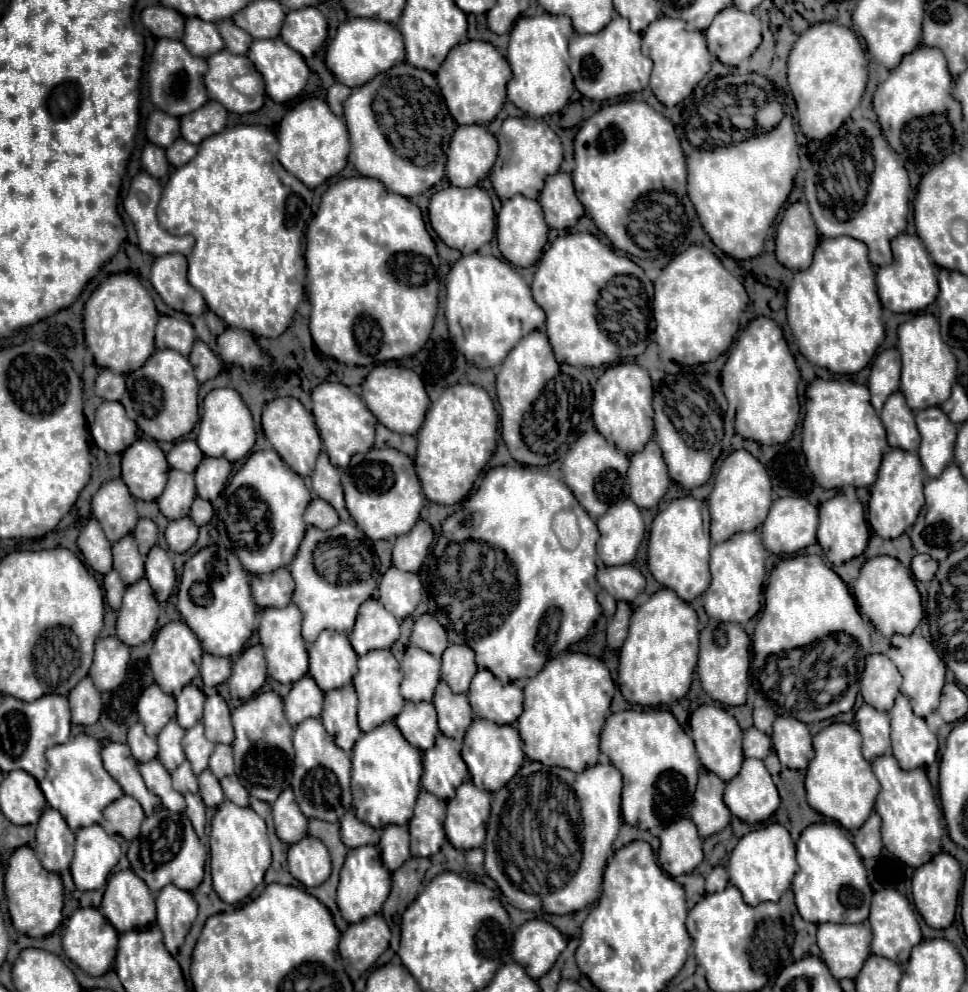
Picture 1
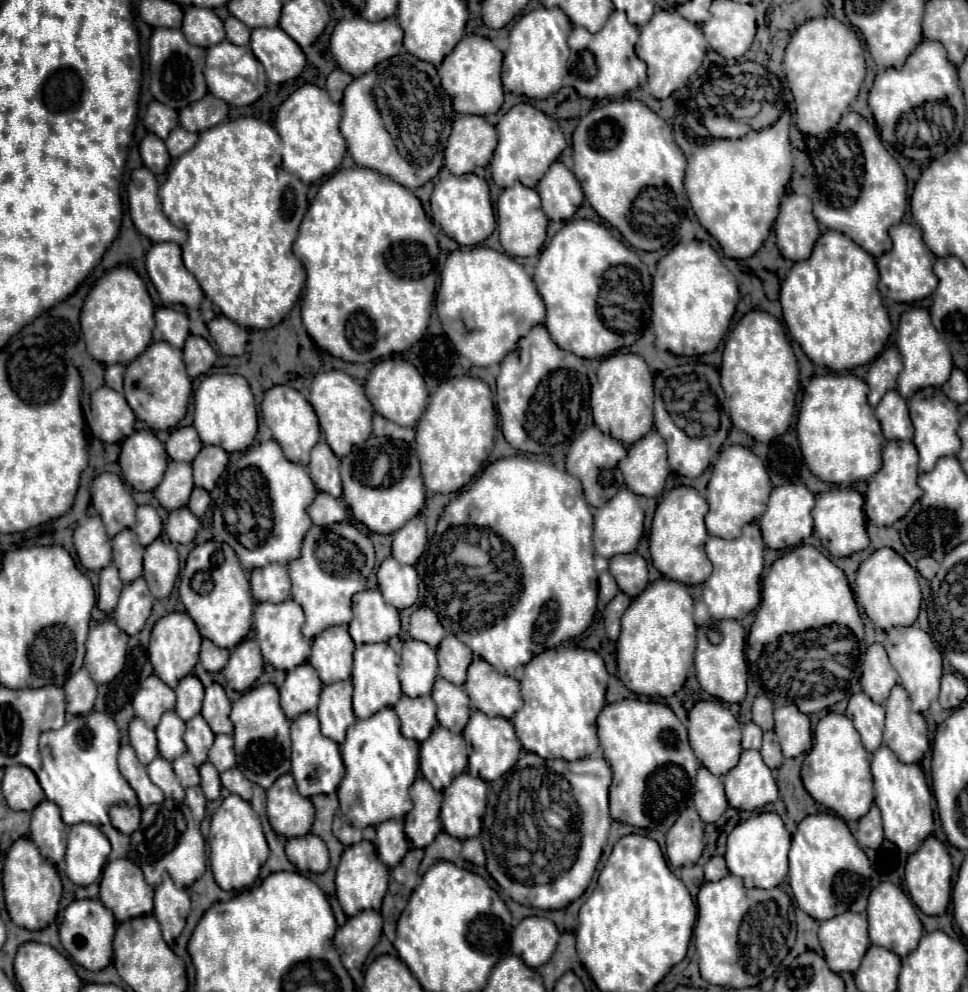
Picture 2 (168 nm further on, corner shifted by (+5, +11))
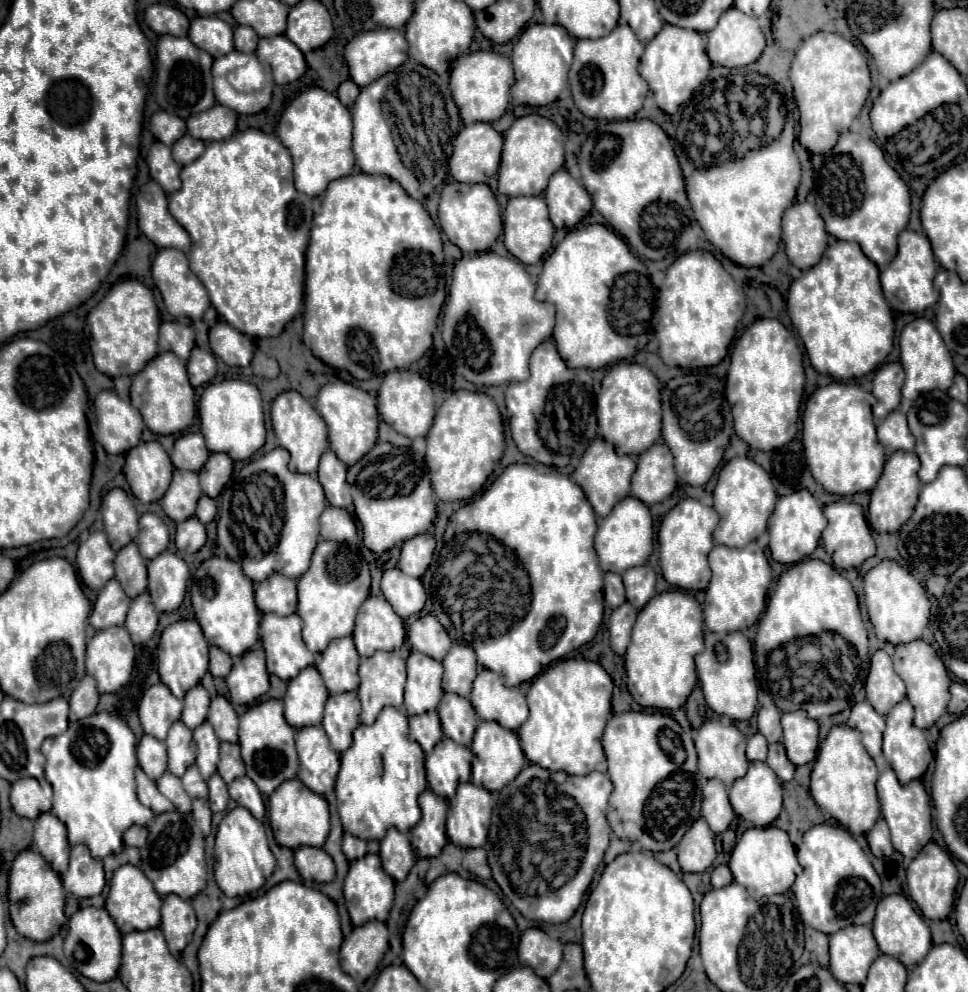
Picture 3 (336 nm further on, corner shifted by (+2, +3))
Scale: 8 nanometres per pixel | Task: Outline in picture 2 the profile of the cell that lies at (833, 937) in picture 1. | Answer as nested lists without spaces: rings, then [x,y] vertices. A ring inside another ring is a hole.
[[[845,911],[833,919],[821,921],[819,941],[831,971],[855,973],[861,965],[861,957],[871,945],[867,937],[865,913]]]

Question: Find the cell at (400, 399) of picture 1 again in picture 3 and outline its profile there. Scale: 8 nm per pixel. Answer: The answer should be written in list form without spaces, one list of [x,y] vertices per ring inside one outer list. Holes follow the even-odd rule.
[[[390,371],[384,381],[382,387],[378,391],[378,411],[380,417],[392,425],[398,433],[416,439],[416,437],[426,437],[434,413],[436,413],[436,403],[434,403],[434,393],[430,389],[430,385],[412,371]]]

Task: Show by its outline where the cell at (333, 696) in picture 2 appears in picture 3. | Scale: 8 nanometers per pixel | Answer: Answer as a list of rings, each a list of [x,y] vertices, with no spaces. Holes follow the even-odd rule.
[[[354,691],[328,697],[322,727],[334,751],[342,753],[350,747],[352,731],[360,725],[358,715],[360,715],[360,701]]]

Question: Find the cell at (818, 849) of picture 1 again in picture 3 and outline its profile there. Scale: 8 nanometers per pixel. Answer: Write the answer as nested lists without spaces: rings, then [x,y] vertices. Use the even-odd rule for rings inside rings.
[[[814,825],[804,833],[804,841],[798,847],[798,861],[802,873],[796,877],[792,891],[804,925],[830,935],[850,925],[872,923],[876,905],[882,899],[882,883],[868,855],[844,827]]]

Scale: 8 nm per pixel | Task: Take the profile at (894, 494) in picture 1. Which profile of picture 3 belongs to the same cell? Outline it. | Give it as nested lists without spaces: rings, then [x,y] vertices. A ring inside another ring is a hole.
[[[896,451],[888,457],[880,483],[876,485],[876,489],[870,495],[868,523],[876,533],[894,533],[912,517],[916,499],[918,499],[918,493],[922,487],[922,481],[918,479],[918,469],[920,469],[920,459],[916,459],[916,453]]]

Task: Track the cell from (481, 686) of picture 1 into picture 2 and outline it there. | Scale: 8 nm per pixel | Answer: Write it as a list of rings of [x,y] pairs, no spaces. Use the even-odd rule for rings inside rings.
[[[479,657],[469,665],[463,689],[469,695],[471,709],[483,711],[489,717],[511,719],[517,707],[523,703],[519,681],[499,675],[487,661]]]

